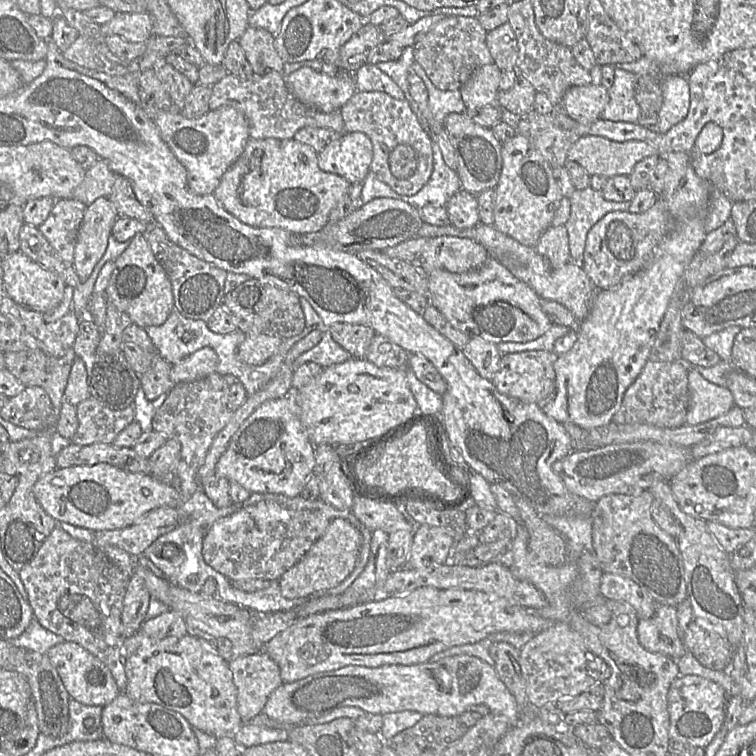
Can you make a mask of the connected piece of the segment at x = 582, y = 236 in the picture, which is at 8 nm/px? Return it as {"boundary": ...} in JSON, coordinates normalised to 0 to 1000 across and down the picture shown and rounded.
{"boundary":[[[780,245],[774,250],[761,251],[754,261],[754,271],[754,286],[747,295],[753,331],[757,347],[770,352],[779,304],[806,280],[832,280],[833,267],[804,266],[794,253]]]}

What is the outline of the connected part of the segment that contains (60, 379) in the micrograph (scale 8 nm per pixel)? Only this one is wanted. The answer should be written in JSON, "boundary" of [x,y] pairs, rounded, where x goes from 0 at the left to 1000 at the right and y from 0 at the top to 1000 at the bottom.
{"boundary":[[[97,460],[82,472],[70,472],[54,463],[32,463],[24,466],[11,466],[5,468],[7,488],[17,495],[34,512],[54,512],[65,522],[71,548],[74,549],[74,561],[82,533],[89,532],[85,524],[86,513],[90,507],[95,484],[102,475]]]}

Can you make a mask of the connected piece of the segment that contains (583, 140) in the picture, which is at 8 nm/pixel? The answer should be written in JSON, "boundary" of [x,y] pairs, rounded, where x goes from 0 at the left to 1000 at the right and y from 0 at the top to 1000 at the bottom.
{"boundary":[[[780,179],[767,181],[757,192],[750,201],[750,213],[763,214],[780,233],[832,233],[845,213],[869,205],[869,198],[852,187],[816,188]]]}

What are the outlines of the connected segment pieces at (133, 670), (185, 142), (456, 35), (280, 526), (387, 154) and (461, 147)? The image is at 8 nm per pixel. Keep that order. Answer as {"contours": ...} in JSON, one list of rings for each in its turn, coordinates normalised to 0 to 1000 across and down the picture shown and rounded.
{"contours":[[[[187,833],[179,837],[177,840],[165,844],[163,854],[161,854],[161,870],[164,877],[164,886],[165,893],[168,896],[168,909],[165,915],[172,923],[181,929],[187,930],[205,930],[210,931],[216,935],[220,935],[225,939],[233,940],[242,946],[249,955],[254,959],[258,964],[267,966],[286,978],[292,975],[308,975],[311,970],[319,963],[321,955],[315,942],[313,937],[313,911],[308,902],[308,894],[306,886],[303,884],[302,876],[292,869],[278,852],[275,852],[270,845],[265,845],[255,840],[247,839],[243,843],[234,844],[234,843],[222,843],[217,845],[204,845],[194,841]]],[[[306,140],[291,142],[258,157],[247,156],[229,143],[212,149],[205,164],[216,187],[246,224],[250,250],[265,259],[284,254],[292,235],[321,202],[331,184],[325,155]]],[[[591,21],[548,60],[549,82],[581,119],[607,119],[630,91],[652,83],[643,46],[644,41],[630,22]]],[[[347,661],[328,669],[316,669],[307,680],[288,687],[278,696],[269,712],[267,735],[272,746],[304,769],[368,767],[396,743],[429,708],[437,690],[438,688],[422,676],[386,675],[356,661]]],[[[471,122],[450,144],[455,175],[479,175],[484,177],[493,193],[493,210],[489,228],[529,258],[550,257],[567,238],[573,226],[573,187],[558,168],[542,135],[524,131],[509,122]]],[[[615,149],[593,151],[587,167],[602,200],[611,251],[631,259],[640,251],[655,249],[664,224],[664,189],[651,172],[630,164]]]]}

